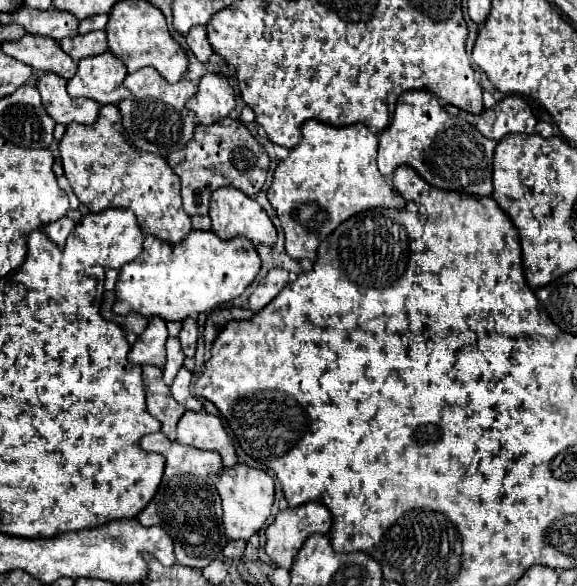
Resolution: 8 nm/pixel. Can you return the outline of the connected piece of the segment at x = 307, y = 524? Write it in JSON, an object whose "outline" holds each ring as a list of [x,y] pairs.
{"outline":[[[306,502],[298,508],[286,508],[286,510],[280,510],[274,518],[274,522],[266,528],[266,554],[268,558],[280,566],[280,568],[290,568],[298,550],[302,548],[304,540],[312,534],[328,534],[330,530],[330,524],[332,524],[332,516],[328,512],[328,508],[320,502]]]}

